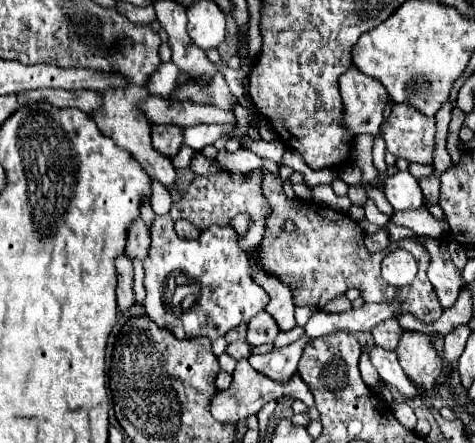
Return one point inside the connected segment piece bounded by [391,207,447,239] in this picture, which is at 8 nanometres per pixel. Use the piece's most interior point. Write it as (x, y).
(420, 220)

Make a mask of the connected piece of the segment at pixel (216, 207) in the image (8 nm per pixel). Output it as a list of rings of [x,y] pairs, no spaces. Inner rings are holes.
[[[255,169],[247,175],[219,171],[219,173],[209,175],[209,177],[195,177],[191,181],[187,193],[177,203],[173,203],[169,213],[175,221],[187,219],[199,229],[207,229],[209,225],[229,225],[229,221],[237,213],[245,213],[245,215],[249,215],[251,223],[245,231],[245,237],[241,239],[241,249],[245,255],[257,253],[257,249],[261,247],[261,239],[265,237],[265,219],[271,213],[271,207],[269,207],[267,199],[263,197],[263,191],[261,191],[261,181],[263,181],[261,169]]]

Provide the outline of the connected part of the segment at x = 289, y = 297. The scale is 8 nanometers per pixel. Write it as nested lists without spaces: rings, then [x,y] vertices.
[[[249,259],[249,271],[251,271],[253,281],[269,293],[269,303],[265,309],[277,321],[279,329],[283,329],[283,331],[293,329],[295,327],[293,309],[295,307],[293,307],[293,291],[289,289],[289,285],[283,283],[277,275],[257,267],[255,261],[251,261],[251,259]]]

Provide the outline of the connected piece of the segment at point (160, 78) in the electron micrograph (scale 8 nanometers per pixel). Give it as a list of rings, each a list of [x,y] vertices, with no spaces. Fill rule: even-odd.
[[[173,61],[161,63],[157,73],[153,73],[153,77],[149,79],[149,93],[157,97],[169,97],[171,91],[177,87],[177,75],[179,69],[173,65]]]

